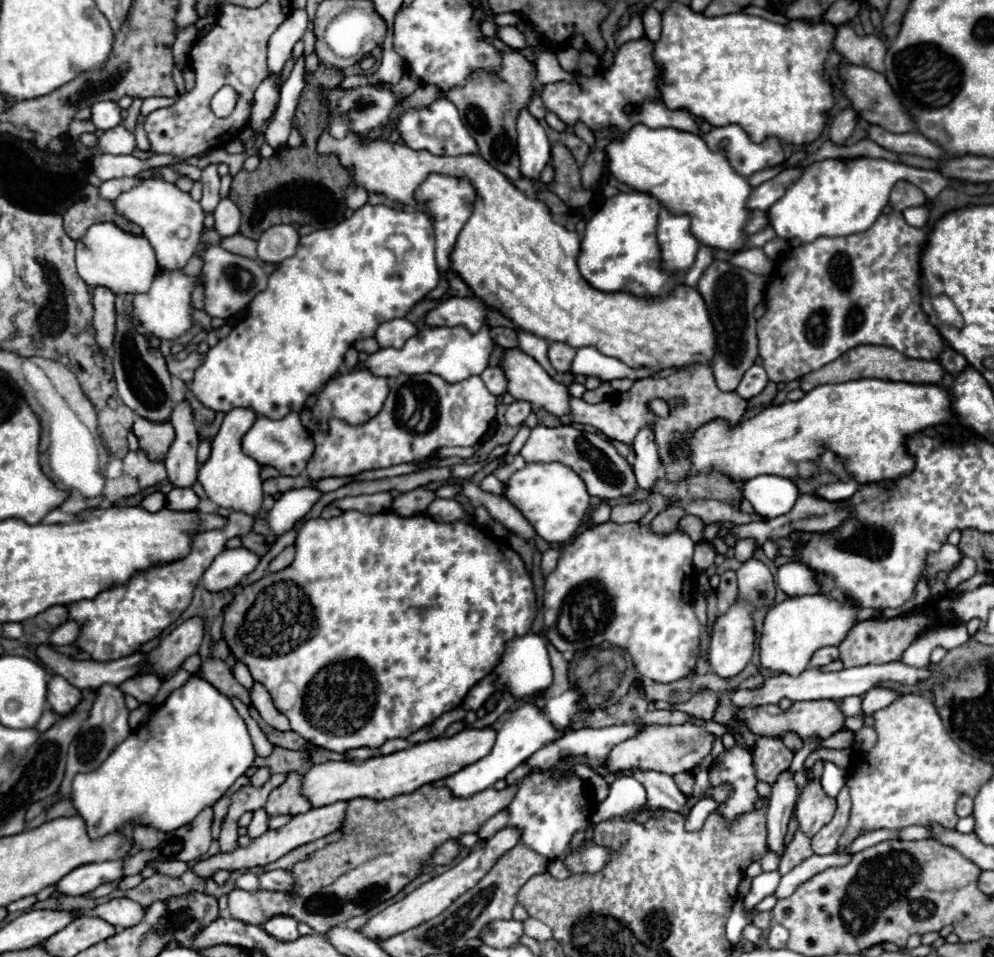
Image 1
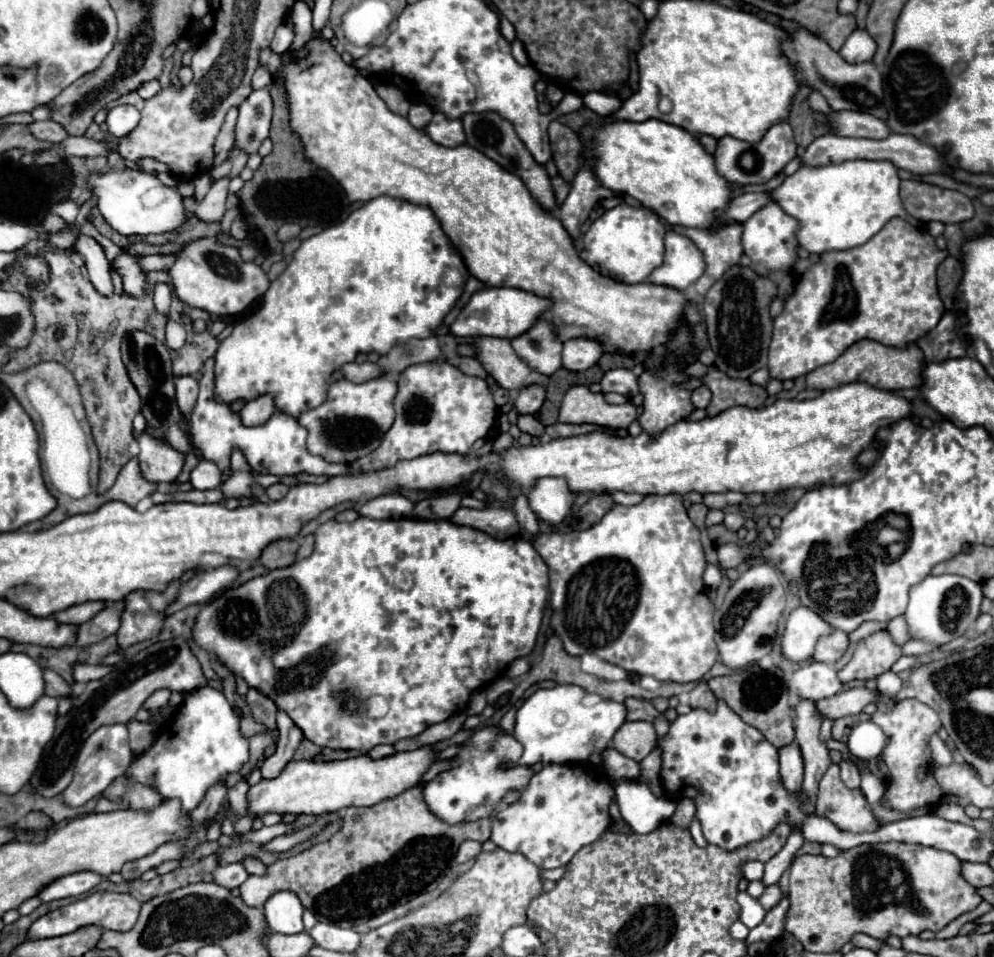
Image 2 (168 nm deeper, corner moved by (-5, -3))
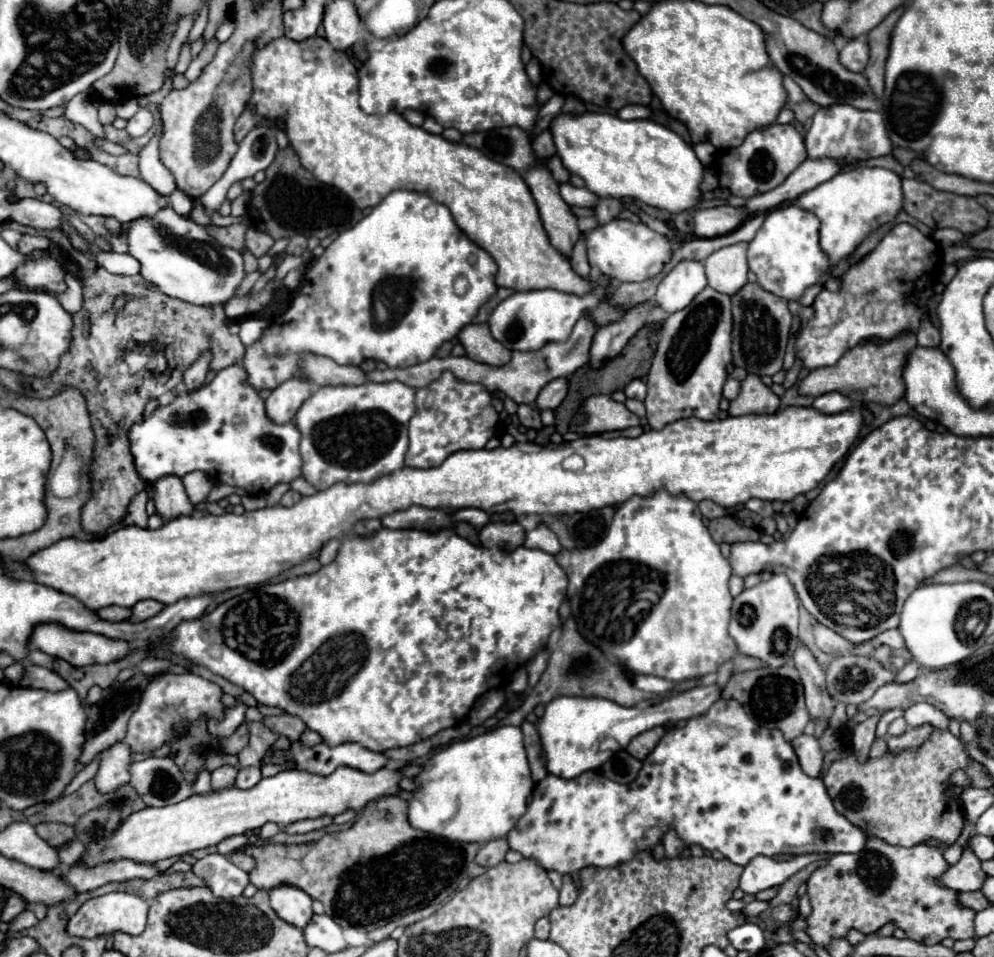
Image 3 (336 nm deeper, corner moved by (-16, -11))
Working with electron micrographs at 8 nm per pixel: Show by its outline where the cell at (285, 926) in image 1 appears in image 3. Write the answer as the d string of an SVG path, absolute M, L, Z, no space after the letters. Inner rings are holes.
M282 885L280 889L272 889L270 891L270 905L276 911L276 915L280 919L284 919L286 923L304 929L310 921L312 913L312 899L296 889L296 887L286 887Z

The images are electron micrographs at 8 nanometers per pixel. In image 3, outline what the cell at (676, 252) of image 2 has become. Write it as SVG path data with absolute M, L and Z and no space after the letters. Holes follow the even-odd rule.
M682 259L658 285L654 301L666 313L676 313L708 285L704 265L700 261Z

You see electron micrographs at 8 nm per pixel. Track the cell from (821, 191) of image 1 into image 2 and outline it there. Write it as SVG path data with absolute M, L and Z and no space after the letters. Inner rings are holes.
M843 161L839 165L827 167L801 167L797 173L785 177L785 181L771 191L771 197L787 215L795 217L801 223L801 229L797 233L799 245L815 255L863 245L889 219L907 217L899 199L899 175L891 161Z

